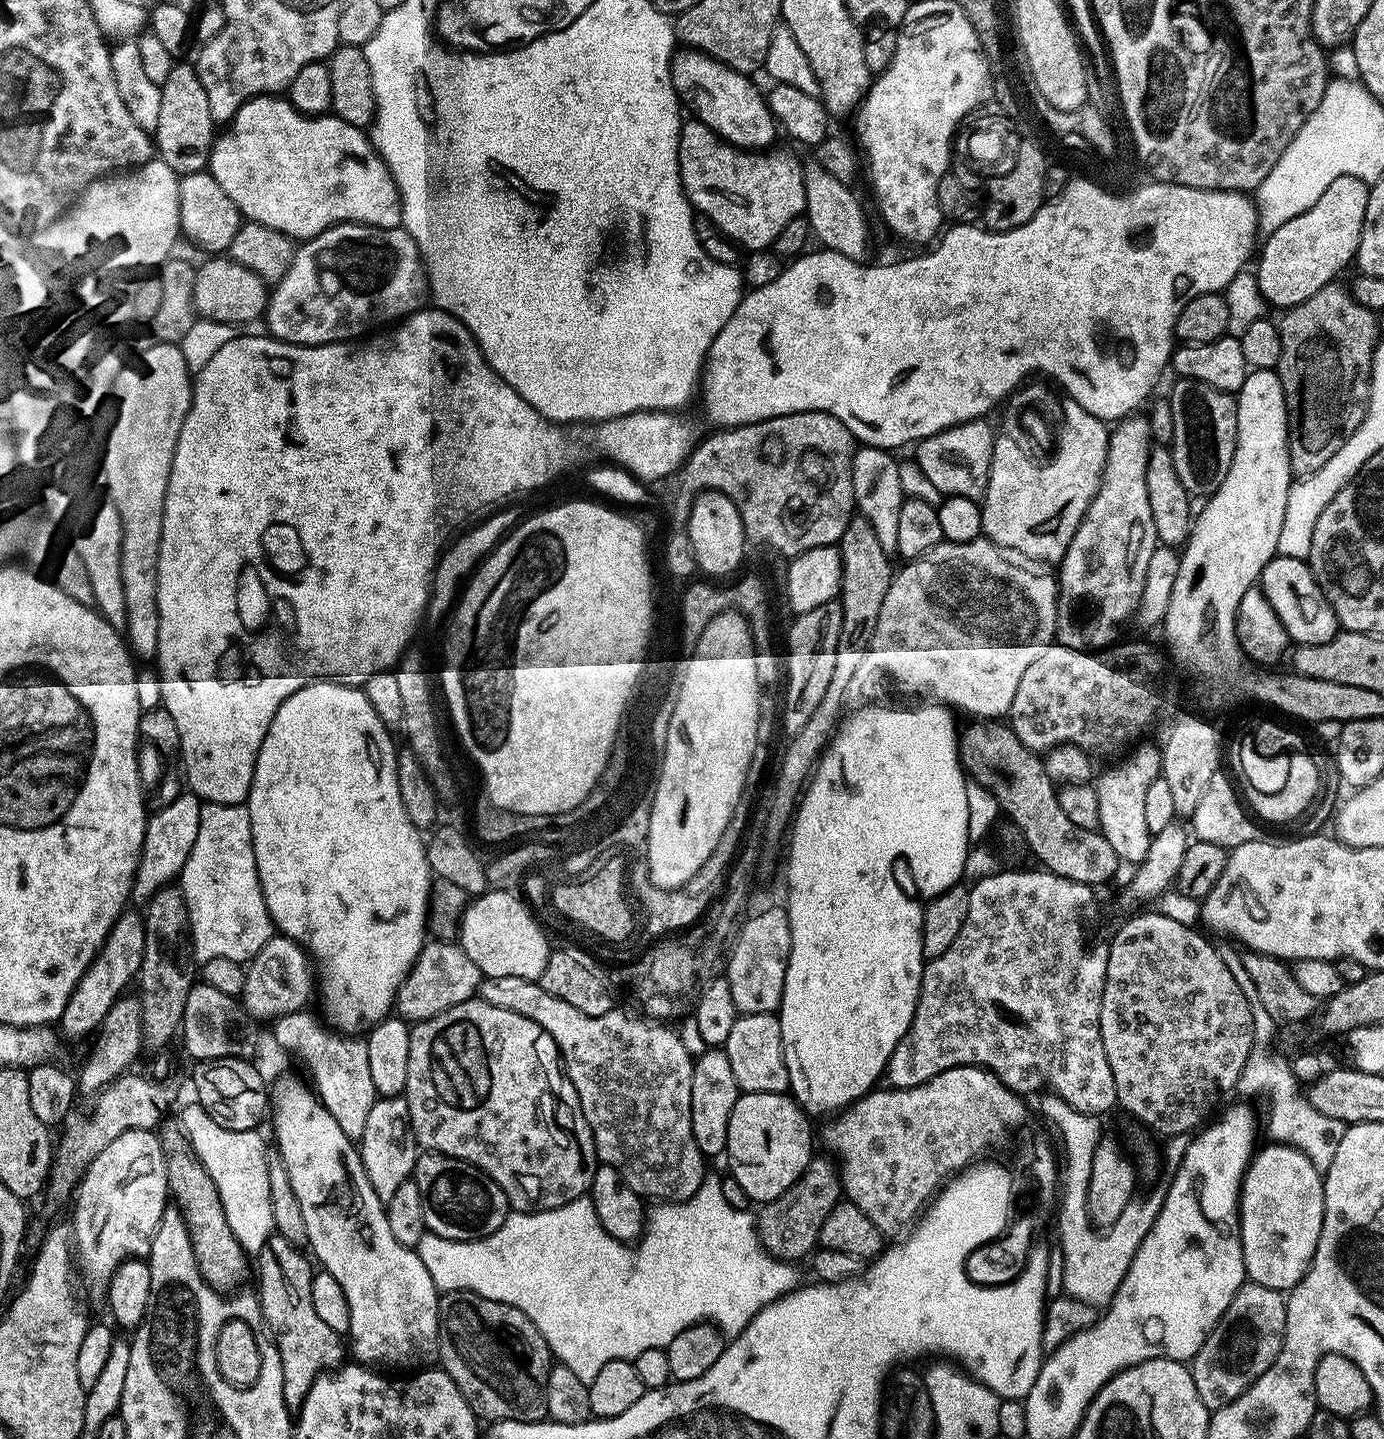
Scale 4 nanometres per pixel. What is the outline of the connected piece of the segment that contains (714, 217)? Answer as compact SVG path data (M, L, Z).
M688 118L680 125L680 177L682 178L682 186L684 192L688 196L689 202L692 203L693 209L699 215L710 218L710 222L714 222L714 226L718 226L721 236L728 237L733 244L748 252L763 252L771 249L776 243L778 234L782 234L782 230L789 222L801 219L804 216L804 207L806 206L806 182L804 181L805 165L800 164L800 160L792 152L777 147L775 150L745 150L735 148L732 144L728 144L720 136L713 134L701 120Z

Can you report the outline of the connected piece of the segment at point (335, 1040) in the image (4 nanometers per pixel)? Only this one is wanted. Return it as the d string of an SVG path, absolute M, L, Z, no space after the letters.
M312 1010L280 1016L271 1025L272 1036L282 1051L289 1052L302 1063L308 1064L312 1071L310 1084L320 1104L330 1110L334 1122L338 1122L338 1127L342 1129L342 1134L356 1142L359 1141L362 1130L366 1130L366 1118L378 1099L374 1081L370 1079L370 1061L366 1054L368 1042L359 1035L333 1030L317 1016Z

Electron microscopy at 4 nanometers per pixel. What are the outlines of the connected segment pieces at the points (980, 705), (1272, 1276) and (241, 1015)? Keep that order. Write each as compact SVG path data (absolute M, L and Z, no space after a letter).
M987 538L953 544L945 542L939 544L934 550L930 550L925 556L920 556L916 560L909 560L903 565L904 569L897 571L892 578L890 590L886 590L886 599L882 601L882 611L878 613L878 626L874 630L874 638L870 642L870 650L866 650L866 658L862 666L858 669L856 683L854 685L855 695L860 695L864 702L872 702L876 695L884 688L887 680L896 679L896 684L902 691L908 694L915 692L931 691L940 698L945 706L953 709L961 708L964 712L969 712L972 718L1004 718L1007 717L1010 706L1014 702L1014 693L1018 691L1018 681L1022 674L1030 665L1034 658L1046 650L1056 640L1056 619L1058 610L1056 609L1056 597L1058 595L1058 580L1055 575L1048 572L1031 572L1028 568L1023 568L1015 559L1009 558L997 545Z
M1275 1142L1265 1145L1253 1155L1240 1187L1244 1271L1253 1284L1291 1290L1308 1272L1322 1234L1324 1177L1302 1150Z
M197 982L186 998L186 1010L182 1010L178 1036L181 1041L184 1039L184 1048L193 1056L193 1061L221 1060L231 1056L251 1061L260 1044L256 1028L257 1021L245 1012L243 1003L237 997L222 994L222 990L214 990L214 986Z

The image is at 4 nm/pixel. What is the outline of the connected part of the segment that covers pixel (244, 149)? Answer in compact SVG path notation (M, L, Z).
M280 94L270 96L255 96L252 100L246 101L243 106L234 114L232 120L227 121L224 133L217 135L212 141L212 152L208 155L207 171L211 172L214 182L226 190L230 202L240 211L245 221L262 226L270 226L270 230L278 230L282 234L291 236L293 241L303 242L312 240L326 229L332 228L335 224L373 224L376 228L399 228L400 219L400 191L386 166L386 162L380 157L379 152L372 146L372 141L361 129L350 126L350 122L342 122L334 114L321 114L319 116L306 116L297 110L287 98Z

